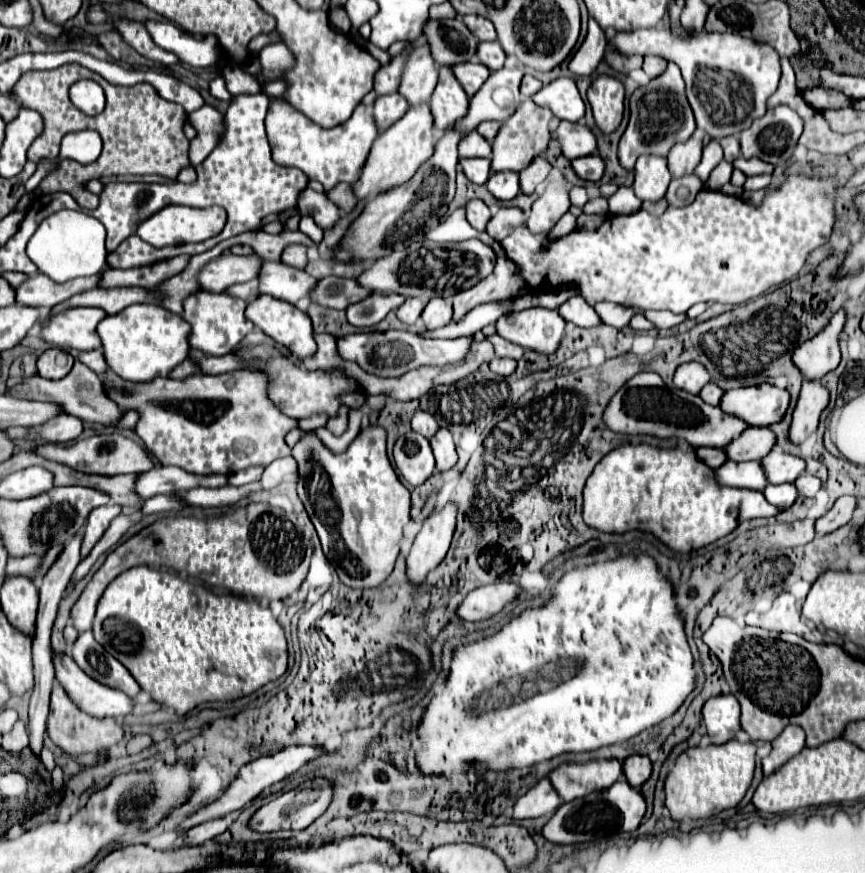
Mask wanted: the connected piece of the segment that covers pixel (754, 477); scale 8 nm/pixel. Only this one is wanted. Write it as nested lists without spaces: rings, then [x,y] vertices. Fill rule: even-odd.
[[[730,462],[722,464],[722,468],[714,470],[718,484],[732,486],[732,488],[750,488],[750,490],[764,490],[766,476],[758,462]]]

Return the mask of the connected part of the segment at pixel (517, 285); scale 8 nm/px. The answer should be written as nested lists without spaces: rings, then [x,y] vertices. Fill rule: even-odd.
[[[494,242],[492,248],[496,248],[498,252],[494,272],[486,280],[480,280],[480,284],[476,284],[474,288],[462,290],[458,292],[458,296],[454,296],[454,316],[452,316],[454,322],[464,318],[472,308],[480,304],[516,298],[528,292],[526,282],[522,280],[520,268],[512,260],[508,260],[508,256],[500,250],[498,242]]]

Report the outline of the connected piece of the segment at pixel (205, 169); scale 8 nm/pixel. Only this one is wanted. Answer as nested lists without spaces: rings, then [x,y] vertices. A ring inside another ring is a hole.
[[[242,94],[232,96],[226,112],[226,132],[218,146],[208,154],[208,158],[196,166],[198,180],[192,184],[166,182],[166,184],[126,184],[108,182],[100,194],[100,206],[88,214],[98,218],[108,216],[118,222],[144,222],[168,204],[184,206],[224,206],[228,212],[228,222],[224,230],[198,244],[168,246],[168,258],[178,254],[202,254],[214,248],[218,242],[232,238],[248,230],[260,230],[262,222],[272,212],[284,212],[296,208],[298,194],[306,188],[306,176],[296,168],[278,166],[270,156],[270,144],[264,130],[264,116],[268,110],[268,98],[264,94]],[[144,198],[144,204],[138,200]]]

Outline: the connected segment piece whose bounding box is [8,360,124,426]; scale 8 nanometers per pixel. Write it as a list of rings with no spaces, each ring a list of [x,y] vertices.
[[[78,360],[74,362],[74,366],[70,370],[70,376],[64,376],[60,380],[46,380],[46,378],[34,374],[34,376],[24,378],[20,384],[12,386],[12,390],[8,394],[14,396],[14,398],[22,398],[22,400],[58,402],[58,404],[64,406],[64,412],[80,416],[86,422],[98,422],[98,424],[104,424],[104,426],[116,426],[124,416],[122,408],[118,408],[118,404],[114,400],[106,398],[100,378],[86,364],[82,364]]]

